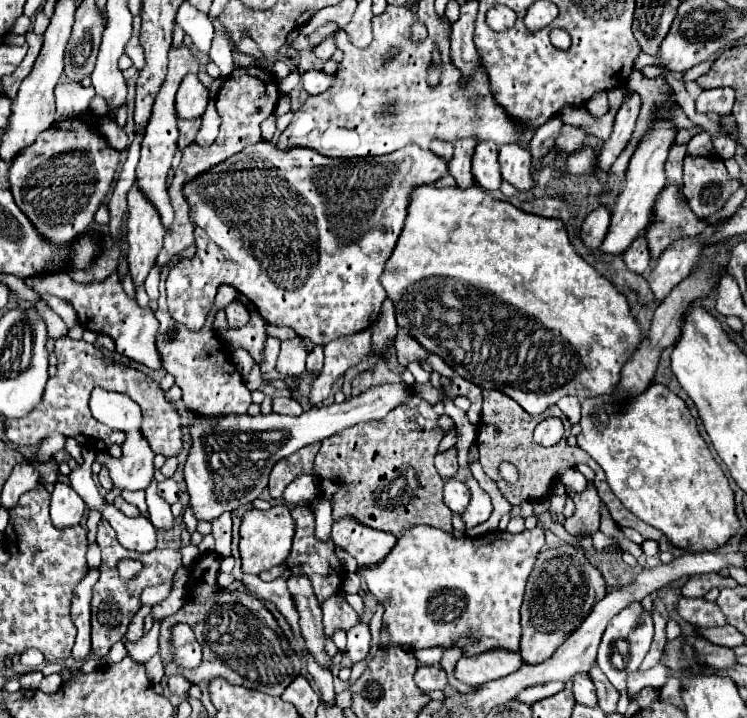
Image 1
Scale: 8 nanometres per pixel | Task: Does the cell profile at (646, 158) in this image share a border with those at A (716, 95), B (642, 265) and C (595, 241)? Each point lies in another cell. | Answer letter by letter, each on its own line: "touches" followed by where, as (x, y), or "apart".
A: apart
B: touches (633, 239)
C: touches (608, 228)

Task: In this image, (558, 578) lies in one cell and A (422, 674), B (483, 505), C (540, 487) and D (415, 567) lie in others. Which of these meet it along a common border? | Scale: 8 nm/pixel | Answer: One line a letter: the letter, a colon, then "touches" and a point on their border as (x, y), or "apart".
A: apart
B: apart
C: apart
D: touches (522, 600)

